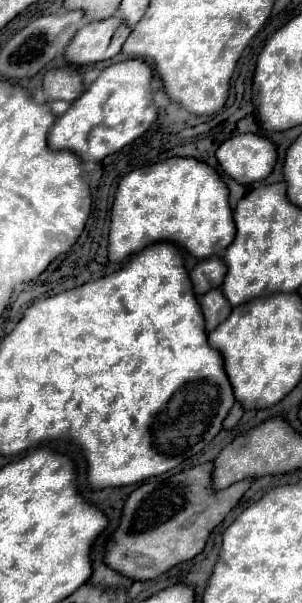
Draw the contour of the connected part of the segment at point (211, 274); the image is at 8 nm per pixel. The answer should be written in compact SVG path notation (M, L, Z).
M212 256L208 260L202 260L194 266L194 270L190 272L190 280L194 284L194 294L202 296L204 292L222 286L226 274L226 266L222 262L222 258Z

